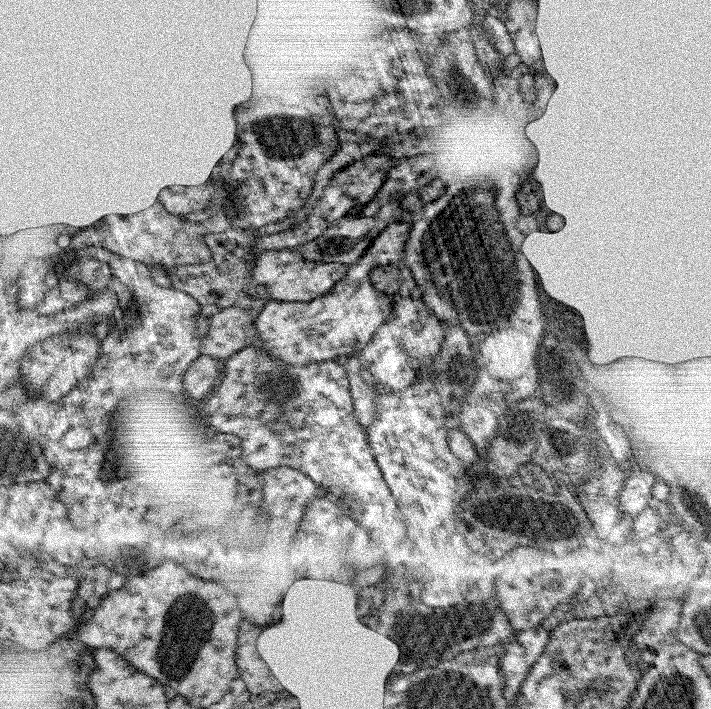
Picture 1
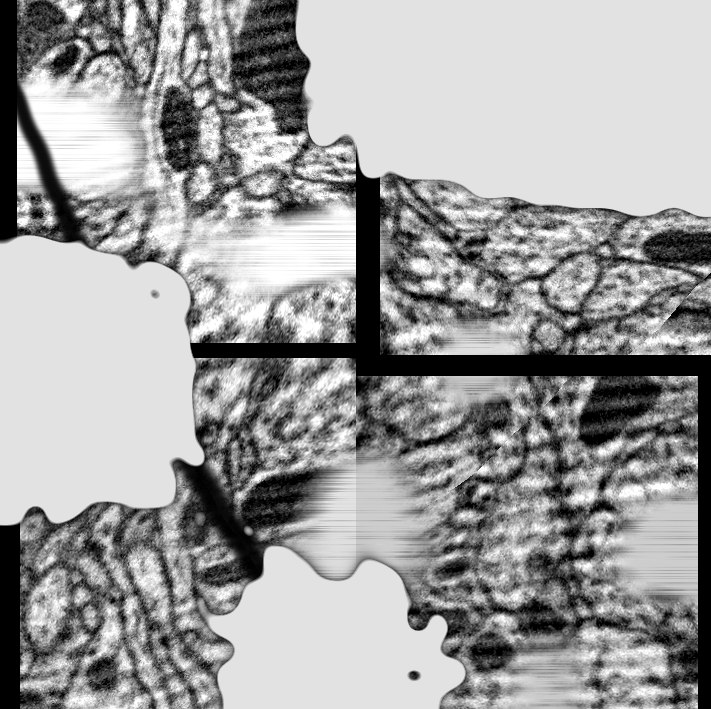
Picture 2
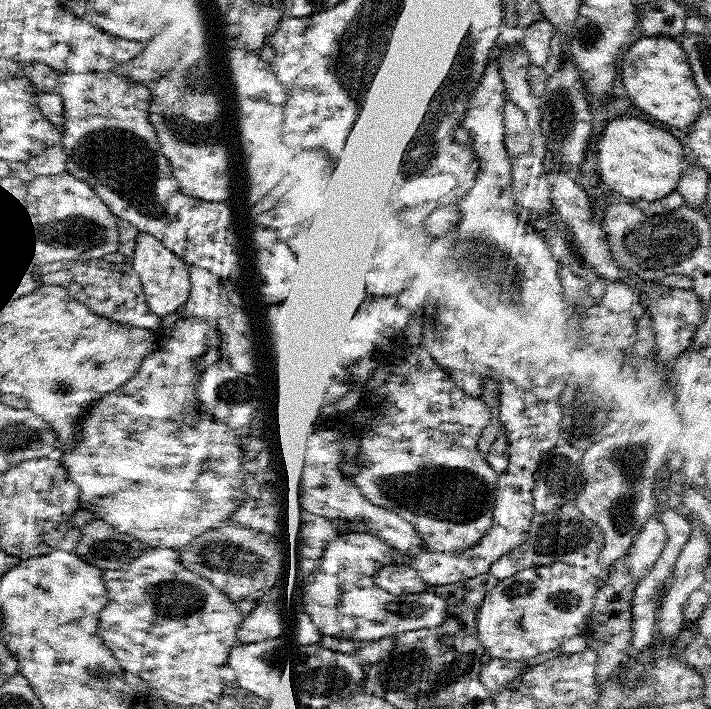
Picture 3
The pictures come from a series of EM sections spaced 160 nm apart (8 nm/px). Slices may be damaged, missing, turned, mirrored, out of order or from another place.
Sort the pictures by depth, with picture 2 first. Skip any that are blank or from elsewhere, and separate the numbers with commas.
2, 3, 1

